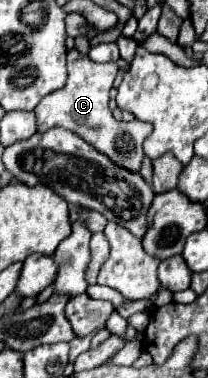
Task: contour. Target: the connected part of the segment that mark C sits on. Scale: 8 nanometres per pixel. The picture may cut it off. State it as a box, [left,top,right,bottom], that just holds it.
[35,49,153,173]

